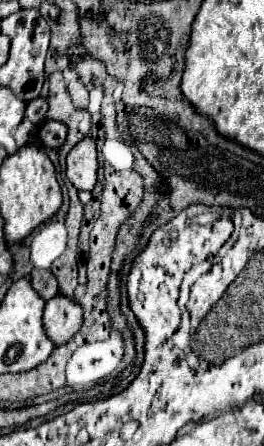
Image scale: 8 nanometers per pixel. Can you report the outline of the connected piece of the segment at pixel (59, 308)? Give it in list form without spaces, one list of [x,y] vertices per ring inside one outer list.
[[[59,294],[47,302],[43,314],[43,328],[55,346],[69,342],[77,334],[81,324],[83,310],[75,300]]]

